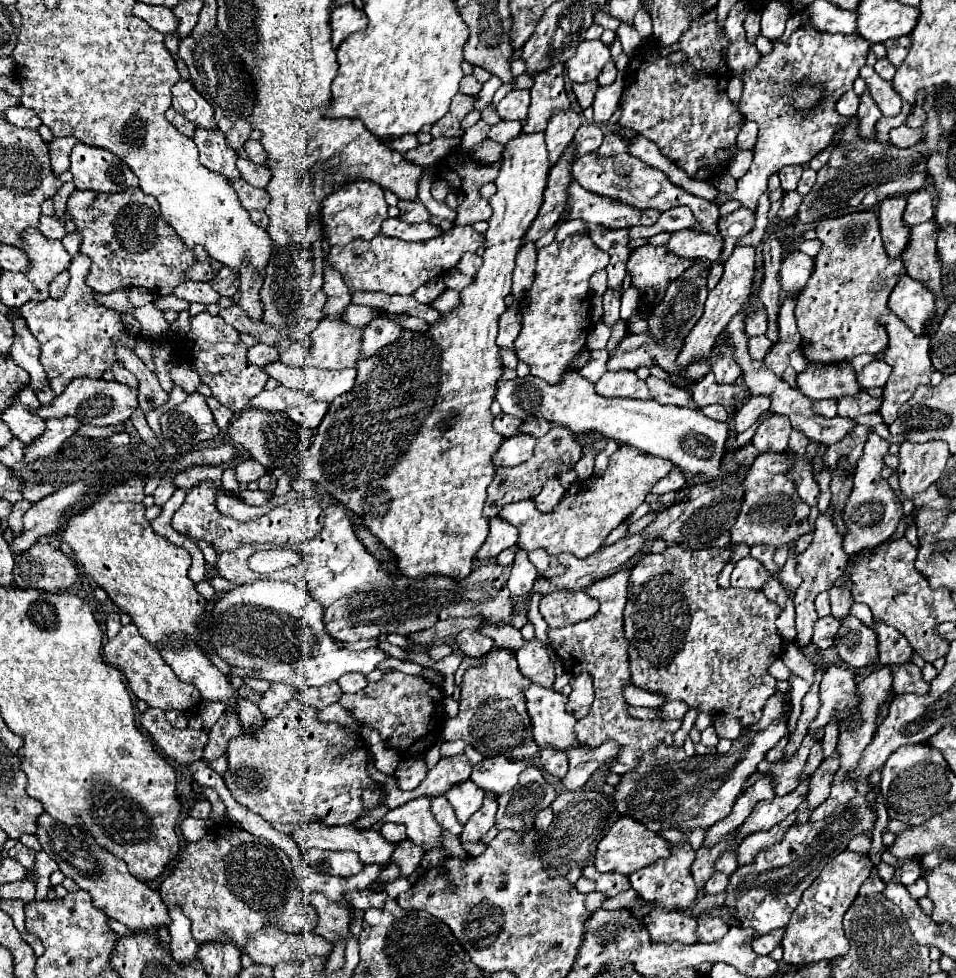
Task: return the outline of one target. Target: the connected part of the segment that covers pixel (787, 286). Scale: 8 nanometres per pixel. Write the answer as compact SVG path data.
M792 250L782 258L780 266L780 288L784 294L800 292L814 268L814 260L808 254L802 254L800 250Z

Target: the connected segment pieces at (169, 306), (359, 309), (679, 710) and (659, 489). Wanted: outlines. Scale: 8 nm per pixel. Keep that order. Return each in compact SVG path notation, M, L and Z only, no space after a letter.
M172 294L170 296L164 296L164 298L156 298L154 302L152 302L158 310L162 310L162 312L166 312L166 310L176 310L176 312L182 312L182 310L188 310L188 302L184 302L184 300L178 300L178 298L174 298Z
M348 306L346 312L344 312L344 322L348 322L350 326L364 326L366 322L370 322L372 318L376 318L378 314L382 314L384 310L380 308L370 308L370 306Z
M666 702L658 708L658 720L680 720L688 706L684 702Z
M672 470L668 476L664 476L662 480L656 482L652 494L666 494L666 492L670 492L670 490L680 490L680 488L684 488L684 486L686 486L684 474L682 474L680 470Z

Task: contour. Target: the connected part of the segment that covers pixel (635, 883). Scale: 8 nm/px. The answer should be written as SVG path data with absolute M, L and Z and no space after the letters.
M684 842L682 846L674 846L672 854L668 858L656 860L654 864L630 874L630 882L632 888L648 902L654 902L656 908L668 908L668 910L676 910L676 912L684 912L686 908L692 906L692 902L696 900L696 884L690 876L690 864L694 860L694 850L690 848L688 842Z

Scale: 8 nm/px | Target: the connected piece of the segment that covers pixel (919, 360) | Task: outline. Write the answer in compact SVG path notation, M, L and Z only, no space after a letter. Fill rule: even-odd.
M888 314L882 318L882 324L890 336L888 348L884 352L884 360L888 364L892 364L892 376L884 386L884 396L882 396L882 408L880 414L884 418L886 424L892 424L894 418L898 418L898 410L900 406L912 398L914 390L918 386L928 386L930 384L930 374L932 374L932 362L930 362L930 346L928 346L928 336L916 336L908 330L908 326L896 316L896 314Z

